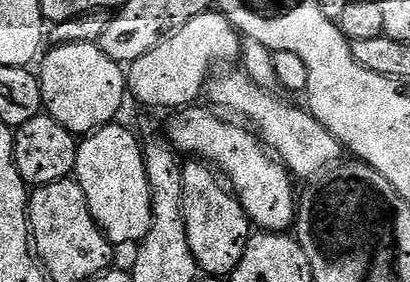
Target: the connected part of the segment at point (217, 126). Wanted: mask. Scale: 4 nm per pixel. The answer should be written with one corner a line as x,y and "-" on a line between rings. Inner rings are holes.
186,107
170,116
173,117
167,130
170,145
178,154
190,153
190,158
200,159
216,167
220,176
231,186
232,192
241,198
241,206
258,230
271,233
292,230
299,201
295,193
293,197
295,181
289,170
275,159
274,154
252,128
244,124
232,125
231,122
224,121
229,119
212,108
197,108

